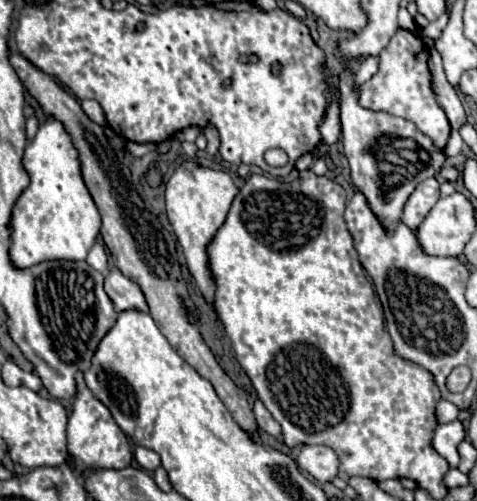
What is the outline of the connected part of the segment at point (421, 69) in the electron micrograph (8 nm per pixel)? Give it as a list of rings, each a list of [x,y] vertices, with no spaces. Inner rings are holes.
[[[399,30],[389,46],[379,54],[381,64],[379,72],[367,80],[361,88],[361,106],[369,110],[385,110],[387,114],[407,118],[417,124],[417,128],[423,134],[429,134],[433,142],[437,142],[437,148],[445,148],[449,138],[449,120],[445,118],[445,112],[441,106],[437,106],[433,88],[431,88],[431,74],[429,74],[429,50],[425,44],[409,30]]]

